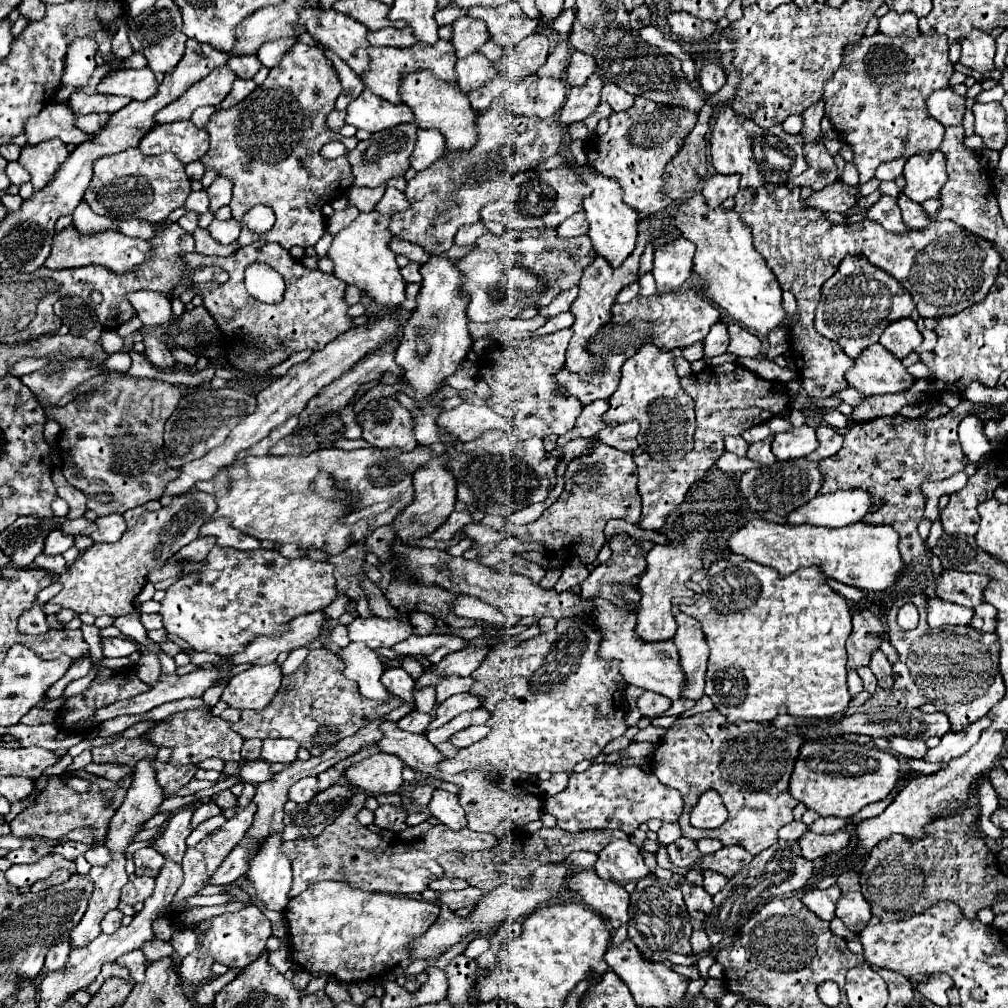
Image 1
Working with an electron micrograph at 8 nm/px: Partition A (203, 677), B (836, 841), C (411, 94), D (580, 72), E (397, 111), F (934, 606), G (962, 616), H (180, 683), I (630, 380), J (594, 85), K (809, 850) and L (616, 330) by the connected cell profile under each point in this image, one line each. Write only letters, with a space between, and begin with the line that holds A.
A H
B K
C
D
E
F G
I
J
L

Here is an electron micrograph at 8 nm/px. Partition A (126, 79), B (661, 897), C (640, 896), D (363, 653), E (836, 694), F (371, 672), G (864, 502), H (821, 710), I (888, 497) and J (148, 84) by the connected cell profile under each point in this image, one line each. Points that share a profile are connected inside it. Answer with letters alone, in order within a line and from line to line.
A J
B C
D F
E H
G
I

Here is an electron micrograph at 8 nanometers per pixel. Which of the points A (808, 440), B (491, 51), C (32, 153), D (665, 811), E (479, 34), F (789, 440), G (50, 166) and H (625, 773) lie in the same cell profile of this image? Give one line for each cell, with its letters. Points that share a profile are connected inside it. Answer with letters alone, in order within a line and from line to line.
A F
B
C G
D H
E

